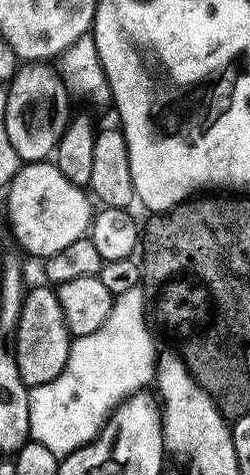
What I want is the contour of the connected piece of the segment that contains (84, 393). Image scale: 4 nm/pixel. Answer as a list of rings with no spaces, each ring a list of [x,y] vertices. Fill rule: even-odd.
[[[144,288],[125,289],[117,293],[105,316],[105,321],[94,333],[73,337],[65,365],[57,377],[42,385],[35,385],[29,391],[29,436],[39,442],[57,458],[65,457],[76,449],[82,449],[100,432],[110,411],[130,393],[136,393],[154,380],[155,362],[159,349],[153,346],[153,337],[149,334]]]

